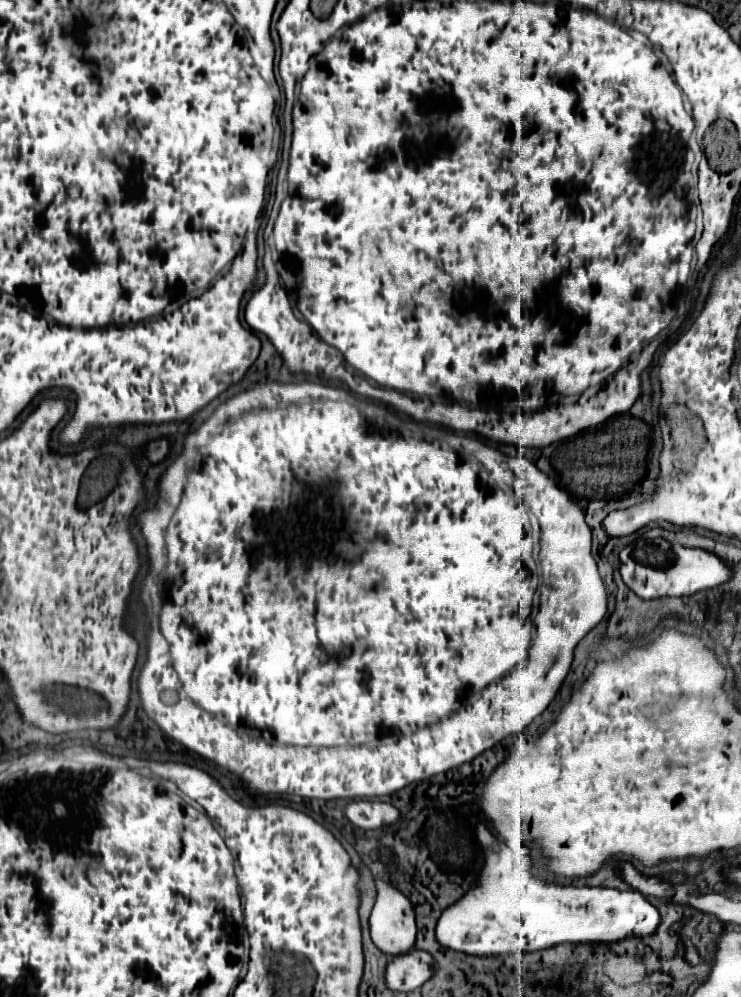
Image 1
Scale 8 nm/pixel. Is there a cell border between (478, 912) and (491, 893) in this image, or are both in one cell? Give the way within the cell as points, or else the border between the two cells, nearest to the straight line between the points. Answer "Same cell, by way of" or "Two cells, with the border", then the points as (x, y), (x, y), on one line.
Same cell, by way of (482, 903)

